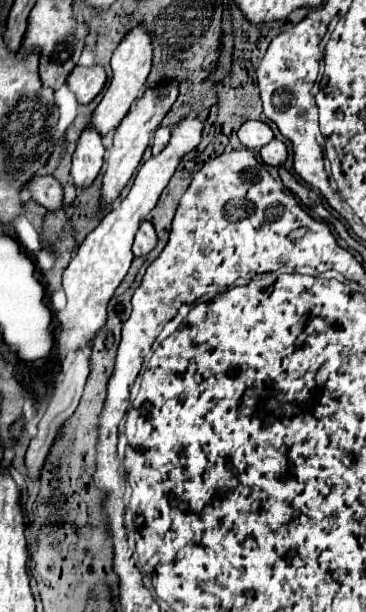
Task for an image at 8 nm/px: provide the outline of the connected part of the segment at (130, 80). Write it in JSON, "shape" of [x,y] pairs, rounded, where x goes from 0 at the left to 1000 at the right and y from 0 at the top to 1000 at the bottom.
{"shape":[[[369,44],[363,51],[352,51],[352,57],[314,80],[314,87],[303,93],[303,113],[309,113],[303,136],[243,198],[243,208],[270,214],[276,224],[287,224],[298,214],[314,214],[320,204],[336,198],[336,191],[352,185],[358,172],[374,165],[385,145],[396,142],[407,113],[413,113],[413,93],[418,93],[413,64],[391,44]]]}

